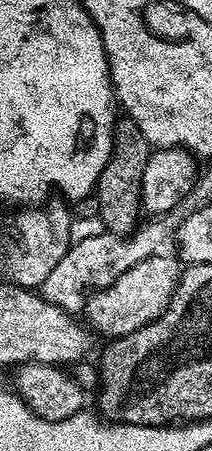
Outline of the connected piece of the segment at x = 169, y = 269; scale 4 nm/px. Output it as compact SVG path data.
M174 254L150 255L145 261L137 261L133 269L125 269L117 281L107 287L92 290L87 297L85 306L85 323L92 332L101 331L106 337L128 335L141 329L146 323L152 323L169 305L179 284L181 263Z

